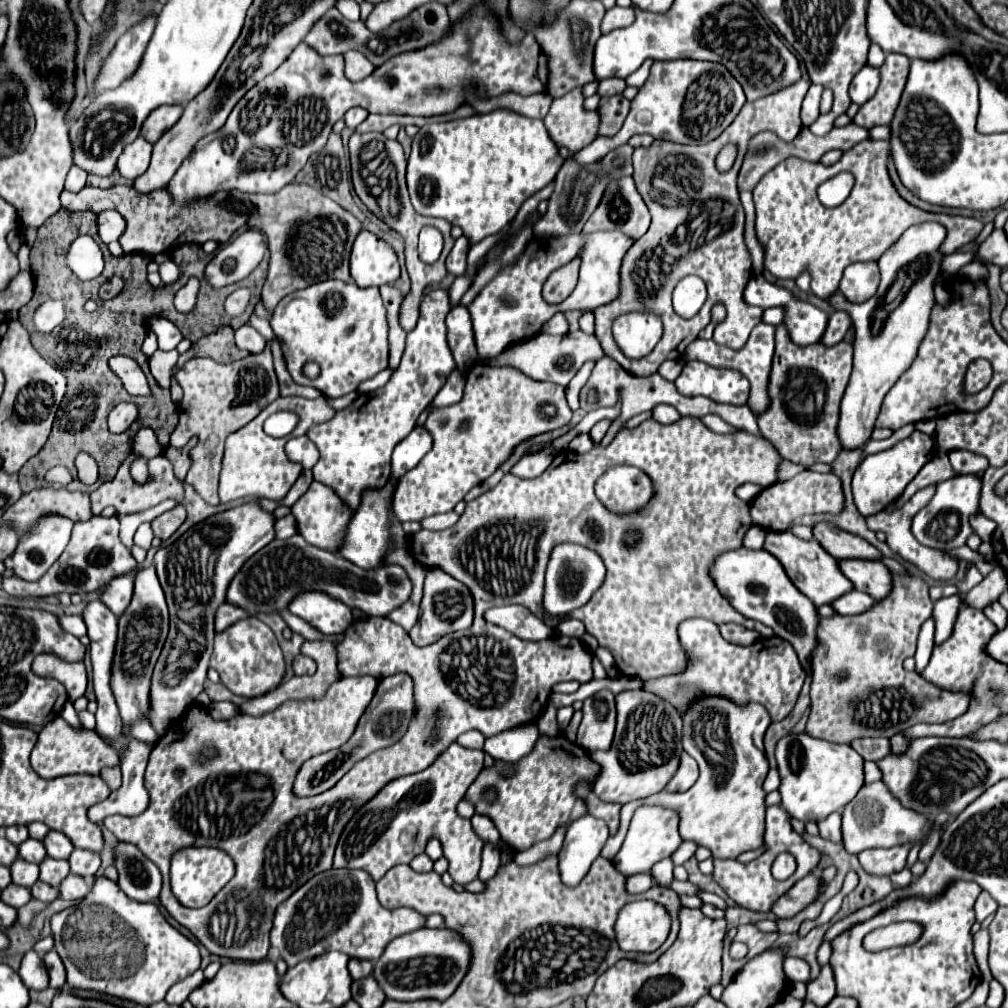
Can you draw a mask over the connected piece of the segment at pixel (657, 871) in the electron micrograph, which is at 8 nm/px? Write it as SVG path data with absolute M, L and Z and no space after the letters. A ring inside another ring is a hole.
M665 858L665 860L659 860L655 866L653 866L653 876L665 886L673 880L673 860L671 858Z

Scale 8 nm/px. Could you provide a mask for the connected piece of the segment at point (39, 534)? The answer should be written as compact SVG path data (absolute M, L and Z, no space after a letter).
M47 514L47 518L39 518L35 526L31 526L27 532L21 534L15 552L3 560L5 568L11 570L21 580L29 580L29 582L39 580L53 566L53 562L63 554L71 536L71 528L73 522L67 518L59 518L59 514Z

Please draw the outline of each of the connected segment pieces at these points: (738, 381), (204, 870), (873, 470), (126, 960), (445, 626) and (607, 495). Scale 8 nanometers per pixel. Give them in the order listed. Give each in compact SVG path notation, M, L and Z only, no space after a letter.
M691 360L675 380L683 396L707 396L721 404L745 404L749 398L749 382L737 370L723 370Z
M194 847L179 850L171 858L171 892L185 908L203 908L235 876L235 862L219 848Z
M913 432L909 438L897 442L895 446L867 456L853 474L853 500L863 518L873 516L885 510L891 502L895 502L907 484L915 478L915 474L935 456L935 442L931 436L923 432Z
M97 878L91 892L79 902L79 910L63 910L51 918L51 930L55 938L55 950L61 956L67 972L67 984L81 990L97 990L109 996L135 1000L139 1004L161 1002L167 990L191 976L200 968L201 955L195 942L175 930L159 912L156 903L141 903L127 898L117 882L109 878Z
M431 568L427 572L427 578L425 578L425 590L423 590L423 600L421 600L419 620L409 630L413 644L415 646L429 646L429 644L437 642L439 638L443 638L445 634L469 628L471 622L473 622L473 598L469 594L469 590L461 582L457 582L455 578L445 574L443 570Z
M611 466L595 482L597 500L619 514L643 508L651 494L653 482L635 466Z

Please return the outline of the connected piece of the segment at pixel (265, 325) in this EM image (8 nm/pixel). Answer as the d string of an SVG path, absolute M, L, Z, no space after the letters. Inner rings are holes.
M251 314L249 324L251 324L263 338L267 338L267 340L275 340L275 334L273 334L273 330L271 330L267 318L255 318L255 314Z

